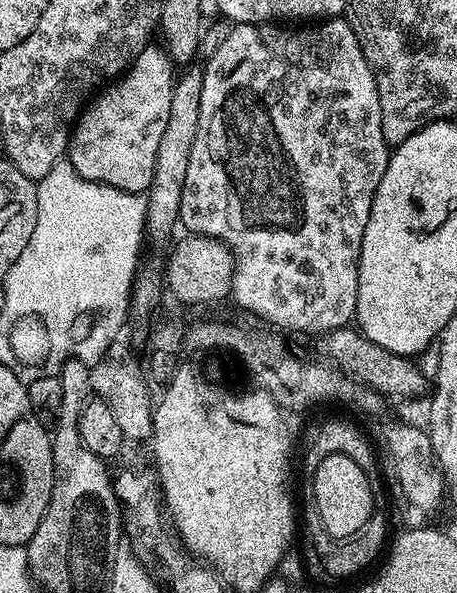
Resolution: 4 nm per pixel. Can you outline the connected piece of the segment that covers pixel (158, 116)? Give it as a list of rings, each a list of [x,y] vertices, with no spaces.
[[[146,45],[129,69],[109,82],[75,121],[68,160],[84,179],[100,181],[125,193],[142,195],[149,190],[156,165],[156,147],[160,147],[160,135],[164,135],[164,126],[168,123],[176,80],[170,56],[165,48],[158,46],[157,49],[156,45]]]

